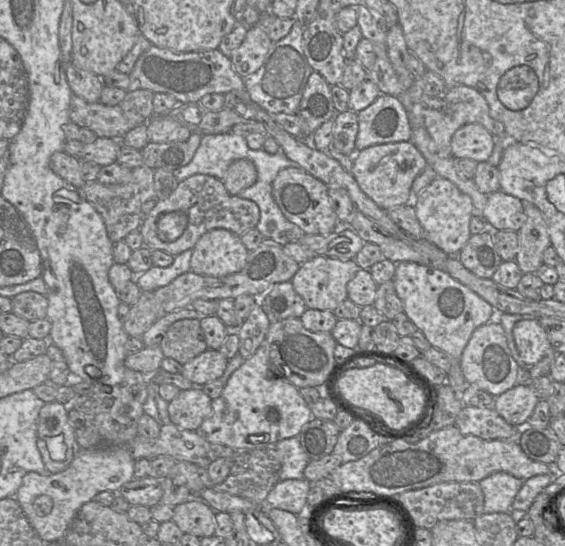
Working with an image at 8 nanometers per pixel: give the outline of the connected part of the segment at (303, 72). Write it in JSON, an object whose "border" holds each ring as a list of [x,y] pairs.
{"border":[[[295,20],[290,32],[282,39],[272,42],[263,64],[254,73],[242,77],[251,98],[268,113],[296,114],[309,76],[314,71],[303,51],[304,27]]]}

